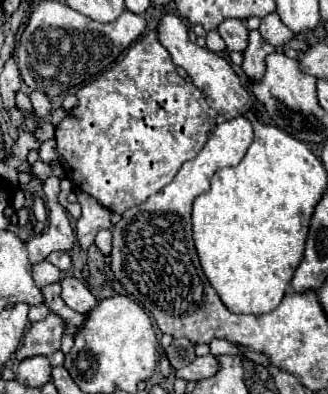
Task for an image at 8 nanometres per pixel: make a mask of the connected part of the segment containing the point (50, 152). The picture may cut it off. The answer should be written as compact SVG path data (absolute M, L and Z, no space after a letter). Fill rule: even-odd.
M47 139L41 149L39 149L39 157L45 159L45 163L59 163L59 157L57 157L57 143L55 139Z

